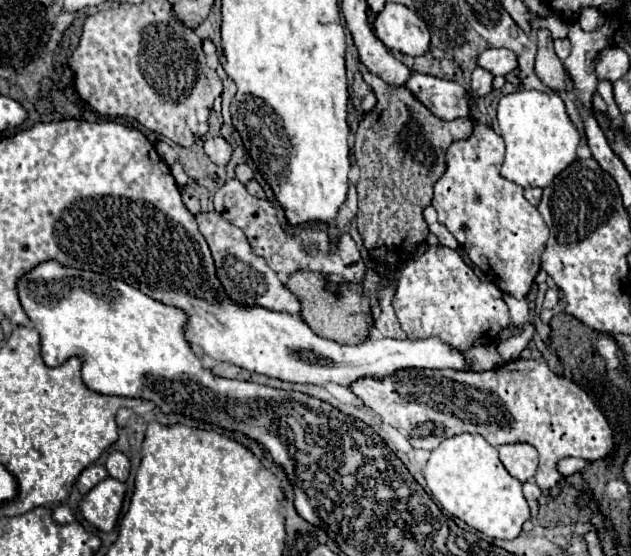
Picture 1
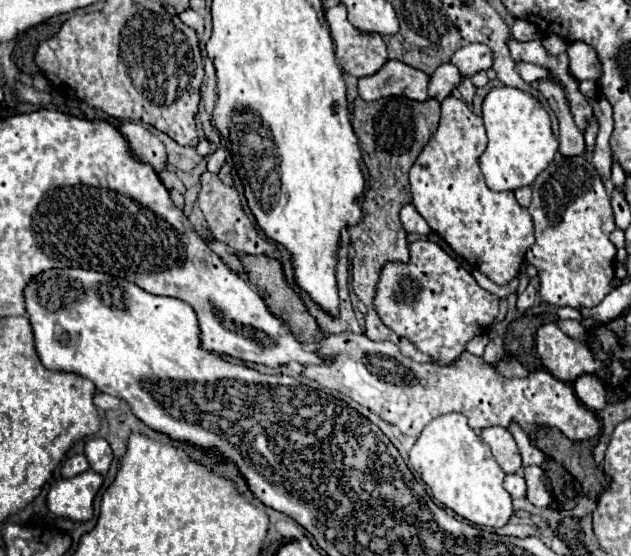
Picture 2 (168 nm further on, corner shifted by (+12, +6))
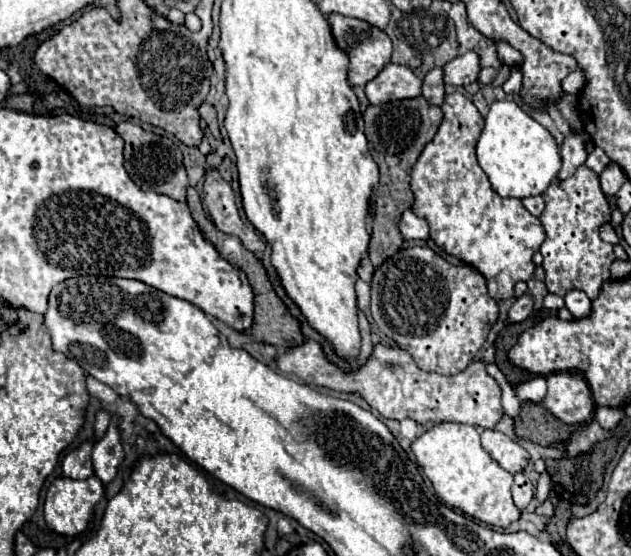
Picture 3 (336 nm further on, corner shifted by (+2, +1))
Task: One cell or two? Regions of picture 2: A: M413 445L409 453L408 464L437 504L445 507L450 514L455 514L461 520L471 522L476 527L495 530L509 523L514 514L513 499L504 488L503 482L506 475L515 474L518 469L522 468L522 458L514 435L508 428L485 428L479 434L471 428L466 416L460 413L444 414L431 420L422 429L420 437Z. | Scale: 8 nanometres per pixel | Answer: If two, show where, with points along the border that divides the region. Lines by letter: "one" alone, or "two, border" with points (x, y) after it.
A: two, border (480, 434), (491, 455), (506, 474)

